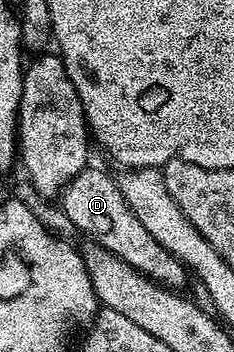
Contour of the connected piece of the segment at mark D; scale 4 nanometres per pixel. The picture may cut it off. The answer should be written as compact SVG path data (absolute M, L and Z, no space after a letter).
M87 166L82 172L76 174L60 193L62 212L70 219L74 228L79 228L87 237L87 241L99 244L104 250L116 254L128 266L135 268L140 275L163 288L182 290L188 277L188 269L181 264L171 252L164 250L148 230L144 230L144 222L132 214L128 202L124 202L119 181L114 180L106 172L98 168Z

